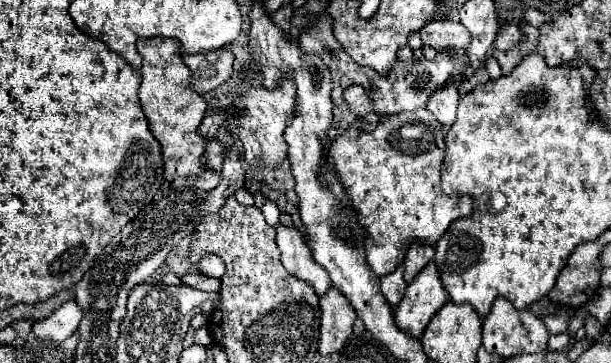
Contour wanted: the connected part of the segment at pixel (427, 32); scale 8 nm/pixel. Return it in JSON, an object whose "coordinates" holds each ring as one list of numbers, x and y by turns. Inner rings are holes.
{"coordinates":[[432,20,420,28,424,44,434,48,468,48,470,32,452,20]]}

